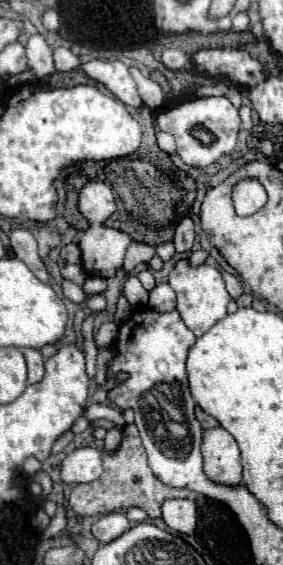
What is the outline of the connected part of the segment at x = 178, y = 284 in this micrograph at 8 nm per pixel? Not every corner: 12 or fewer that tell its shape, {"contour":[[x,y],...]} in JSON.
{"contour":[[180,258],[170,272],[182,322],[200,338],[226,316],[222,274]]}

